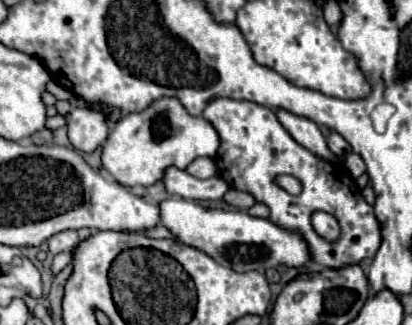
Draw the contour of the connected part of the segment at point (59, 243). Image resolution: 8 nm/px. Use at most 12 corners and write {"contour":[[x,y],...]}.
{"contour":[[63,230],[49,238],[49,252],[75,248],[79,244],[75,230]]}

